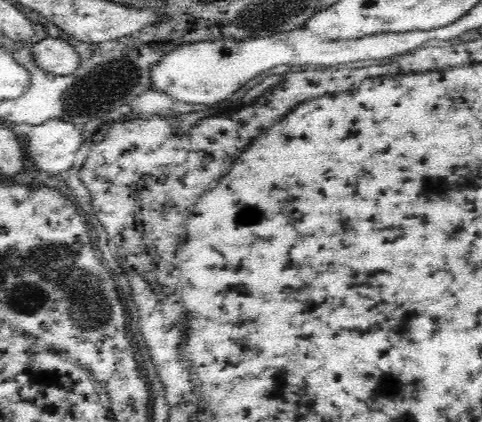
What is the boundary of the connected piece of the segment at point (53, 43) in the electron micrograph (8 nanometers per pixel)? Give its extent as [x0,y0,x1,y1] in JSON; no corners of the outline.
[31,36,80,76]

